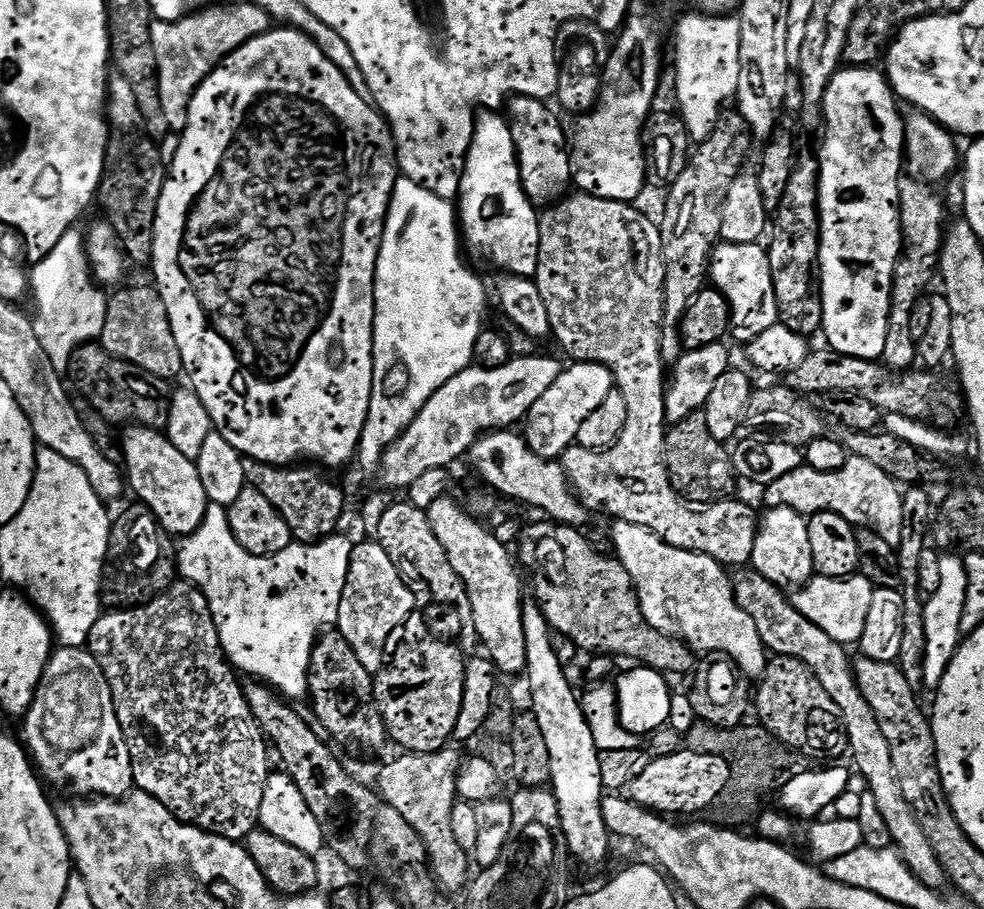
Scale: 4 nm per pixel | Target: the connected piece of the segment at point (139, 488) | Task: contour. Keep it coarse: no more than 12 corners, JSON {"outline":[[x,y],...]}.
{"outline":[[163,431],[123,432],[126,484],[169,536],[202,526],[195,460]]}

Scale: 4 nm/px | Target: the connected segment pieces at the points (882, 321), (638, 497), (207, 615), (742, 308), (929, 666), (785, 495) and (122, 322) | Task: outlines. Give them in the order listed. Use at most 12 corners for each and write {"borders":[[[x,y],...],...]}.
{"borders":[[[879,67],[824,95],[827,347],[886,350],[906,160]],[[631,203],[539,217],[552,336],[605,364],[626,426],[564,451],[593,513],[725,566],[758,512],[685,500],[664,464],[666,266]],[[206,598],[105,611],[135,787],[247,841],[270,745]],[[721,242],[711,283],[732,311],[731,335],[757,340],[778,323],[763,243]],[[945,553],[924,609],[923,687],[935,690],[962,643],[968,571]],[[866,458],[799,466],[770,482],[768,508],[833,512],[902,542],[901,485]],[[155,287],[111,293],[98,343],[158,378],[185,371]]]}

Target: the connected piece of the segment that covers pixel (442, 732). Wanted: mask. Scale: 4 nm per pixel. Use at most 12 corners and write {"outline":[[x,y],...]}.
{"outline":[[413,614],[372,689],[388,740],[441,752],[466,656]]}

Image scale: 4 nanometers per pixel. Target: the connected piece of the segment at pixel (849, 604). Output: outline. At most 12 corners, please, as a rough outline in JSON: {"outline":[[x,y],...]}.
{"outline":[[859,574],[813,575],[791,593],[799,612],[852,646],[874,585]]}

